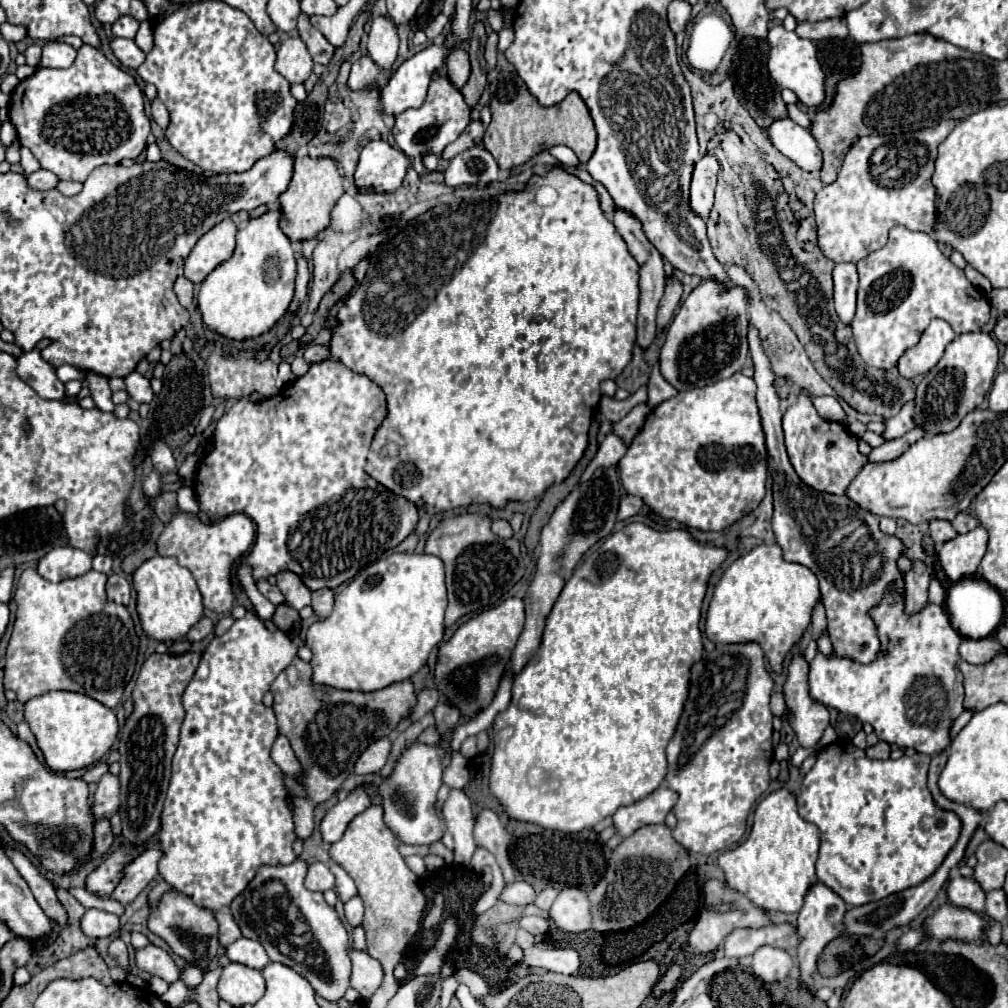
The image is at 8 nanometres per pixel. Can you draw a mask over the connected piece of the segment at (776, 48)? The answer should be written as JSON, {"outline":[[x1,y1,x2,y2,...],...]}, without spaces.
{"outline":[[772,25,768,33,770,43,770,59,768,71,780,89,790,89,798,95,800,103,806,107,820,107,826,99,824,93,824,71,816,57,816,45,810,39,798,37,794,31,786,31,782,25]]}

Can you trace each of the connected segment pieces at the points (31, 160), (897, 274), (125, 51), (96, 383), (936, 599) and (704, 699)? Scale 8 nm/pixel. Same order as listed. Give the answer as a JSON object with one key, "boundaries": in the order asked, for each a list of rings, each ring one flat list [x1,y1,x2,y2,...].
{"boundaries":[[[20,147,20,155,22,155,20,165,22,165,22,169,24,169,24,173,26,173,26,175,34,173,36,169,40,169,40,163,38,163,38,161,36,161,36,157,30,153,30,149]],[[894,227,890,231,888,243,858,263,858,275,860,275,858,309,856,309,856,317,852,321,852,331,854,331,854,341,856,341,860,357,872,367,878,367,878,369,896,367,900,355,918,343,922,331,928,327,930,319,934,319,934,317,946,319,952,325,956,335,980,331,980,327,986,325,990,319,990,303,988,303,984,291,974,287,966,279,964,271,960,267,956,267,938,249,936,239,922,231]],[[112,39,110,49,118,57,118,61,128,69,138,69,146,57,132,39]],[[88,373,86,377,86,383,88,383,88,389,92,393,92,399,96,403,96,407,100,411,114,411,114,403,110,399,112,391,108,387,108,379,106,377,100,377,96,373]],[[932,577,932,581,930,581,930,587,928,587,928,599,932,601,932,603,936,603,936,605,942,605,944,603,944,589,942,589,942,585,938,583,938,579,936,577]],[[754,641,716,645,712,653,704,653,702,659,692,665,688,699,676,733,666,747,668,773,664,777,664,785,678,793,678,801,672,807,678,819,672,837,686,851,710,855,742,839,752,805,768,789,768,765,772,761,772,713,768,701,772,687,774,683,766,671,762,647]]]}

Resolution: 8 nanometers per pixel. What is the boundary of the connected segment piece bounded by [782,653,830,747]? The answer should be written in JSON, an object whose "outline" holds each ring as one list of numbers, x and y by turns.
{"outline":[[802,653,794,655,790,665,788,665,788,675,786,675,786,681,784,681,784,687,782,687,782,693,784,693,784,699,786,699,786,711,790,713,790,717,786,717,786,721,790,723,790,727,794,729,796,737,798,737,798,743,802,747,810,747,810,745,816,745,820,739,822,739,822,733,824,729,830,725,830,713,828,709,814,701,808,693,808,663,804,659]]}

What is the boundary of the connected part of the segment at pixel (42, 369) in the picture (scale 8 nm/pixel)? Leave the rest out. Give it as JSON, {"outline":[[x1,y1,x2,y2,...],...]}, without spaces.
{"outline":[[49,339,40,341,36,349,32,351,22,351,16,367,16,373,22,381,26,381,40,397,48,401,60,401,64,399,64,383,56,377,56,371,52,365,48,365,42,357,40,351,50,344]]}

